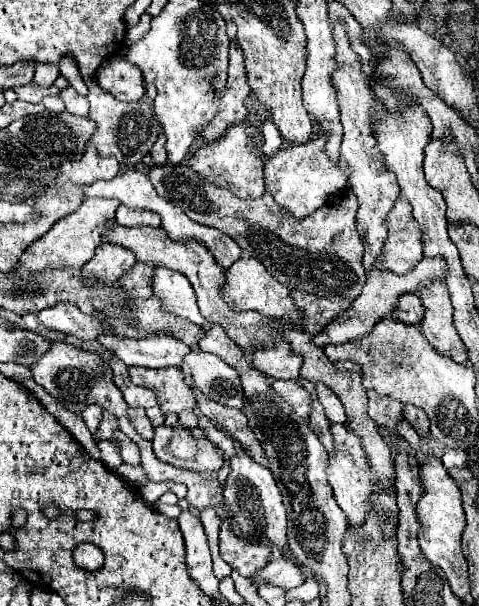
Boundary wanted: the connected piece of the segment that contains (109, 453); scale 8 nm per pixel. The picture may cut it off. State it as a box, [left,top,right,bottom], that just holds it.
[99,440,121,470]

